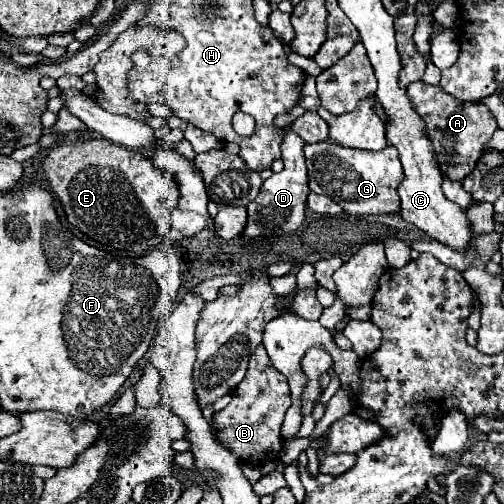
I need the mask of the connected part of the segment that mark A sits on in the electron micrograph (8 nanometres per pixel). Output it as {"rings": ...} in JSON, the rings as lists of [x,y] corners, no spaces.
{"rings":[[[420,81],[408,85],[408,95],[414,103],[414,109],[424,117],[428,125],[428,135],[432,139],[444,177],[462,181],[468,173],[472,173],[472,169],[476,167],[476,159],[480,159],[484,151],[484,145],[498,129],[494,115],[482,103],[462,103],[456,97],[444,93],[440,87],[432,87]]]}

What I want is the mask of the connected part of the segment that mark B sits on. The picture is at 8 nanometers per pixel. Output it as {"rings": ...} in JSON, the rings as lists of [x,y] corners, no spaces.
{"rings":[[[260,345],[250,357],[246,377],[236,387],[230,405],[224,407],[222,411],[216,411],[212,417],[212,423],[216,427],[218,439],[242,463],[264,465],[270,459],[274,461],[280,457],[280,451],[282,451],[280,427],[288,407],[290,407],[288,381],[284,379],[284,375],[280,375],[280,371],[276,371],[276,367],[272,367],[272,363],[268,363],[268,353]]]}

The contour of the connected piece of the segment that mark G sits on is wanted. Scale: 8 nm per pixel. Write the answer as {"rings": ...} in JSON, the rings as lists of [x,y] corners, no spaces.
{"rings":[[[324,139],[306,145],[304,153],[308,165],[310,191],[318,195],[330,195],[346,213],[372,215],[400,211],[400,199],[396,189],[404,175],[396,147],[388,145],[382,151],[356,151],[352,147],[340,147],[338,143]]]}

